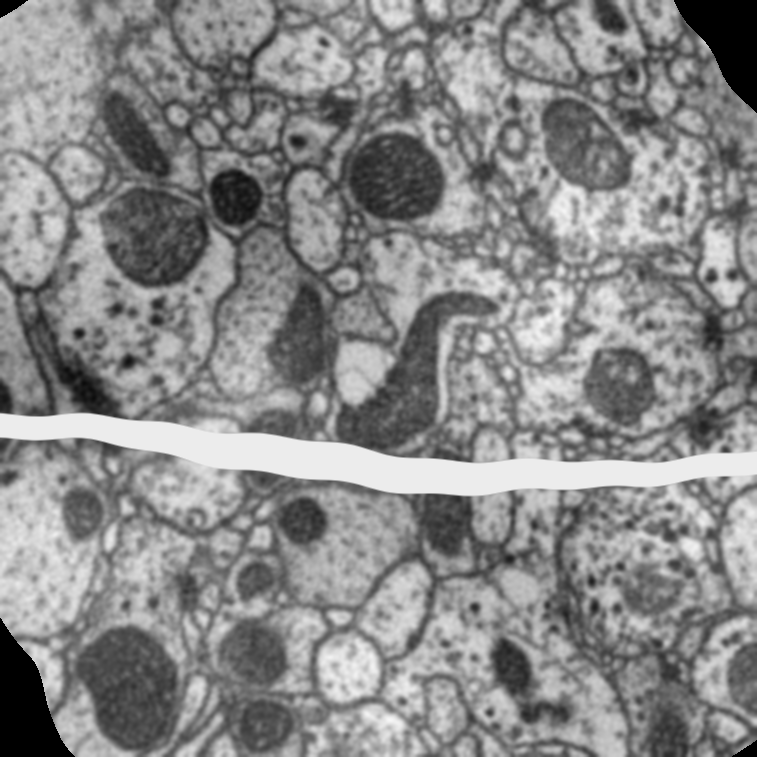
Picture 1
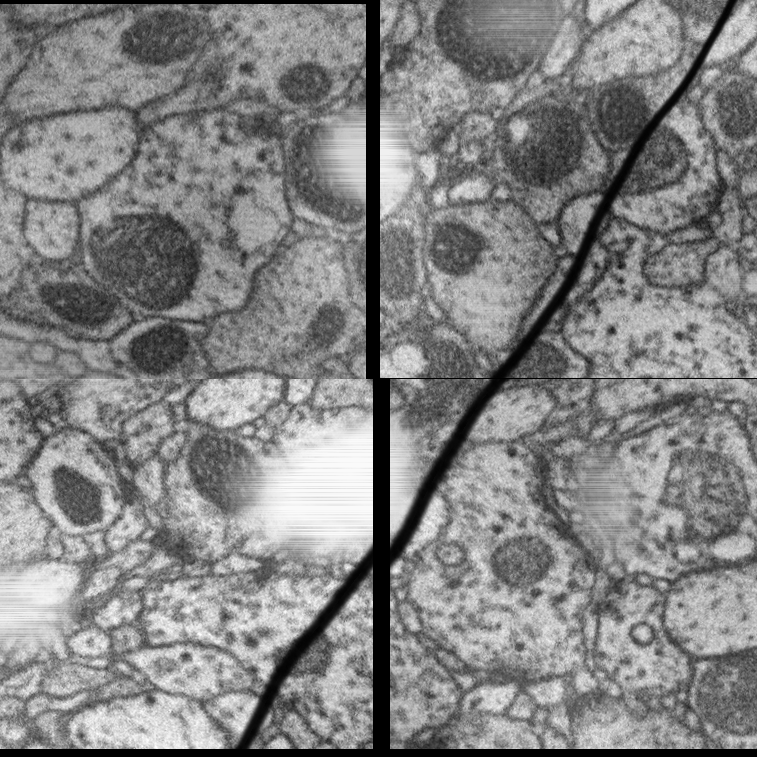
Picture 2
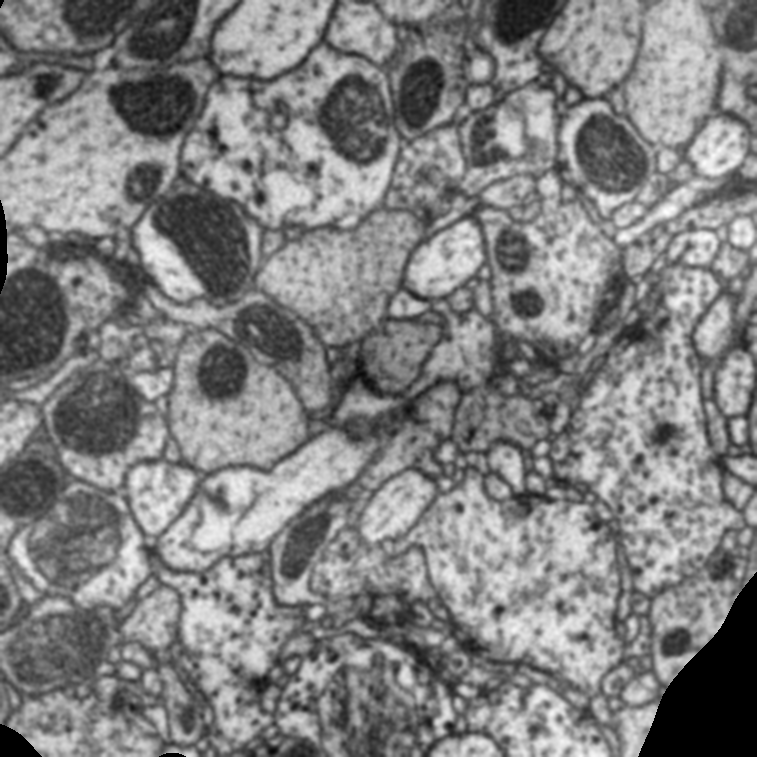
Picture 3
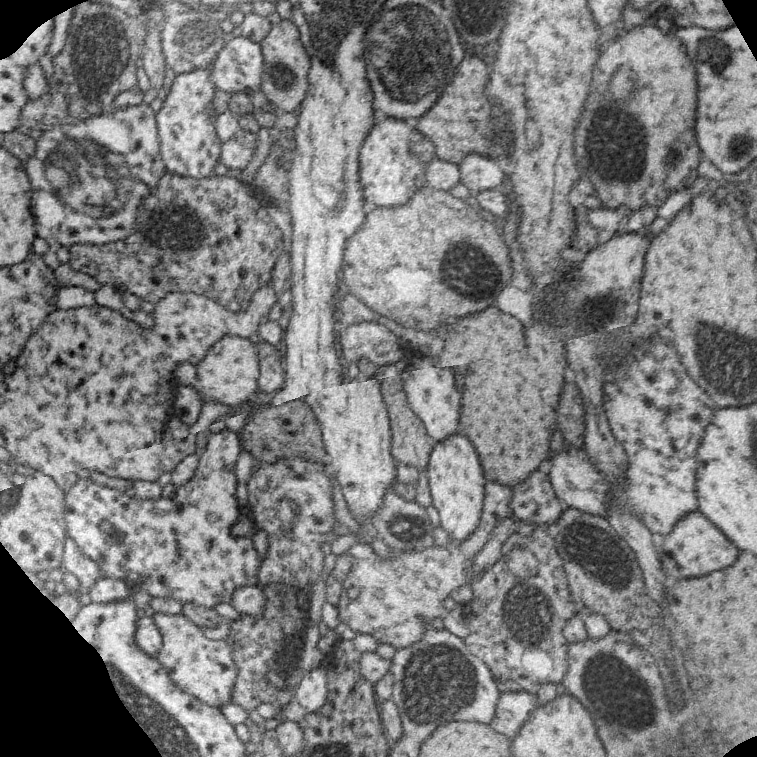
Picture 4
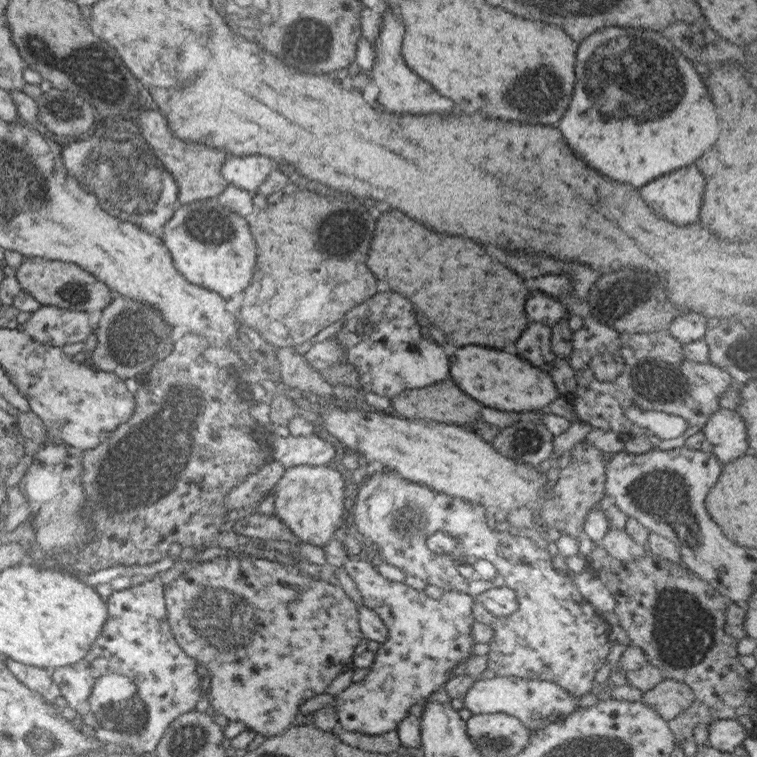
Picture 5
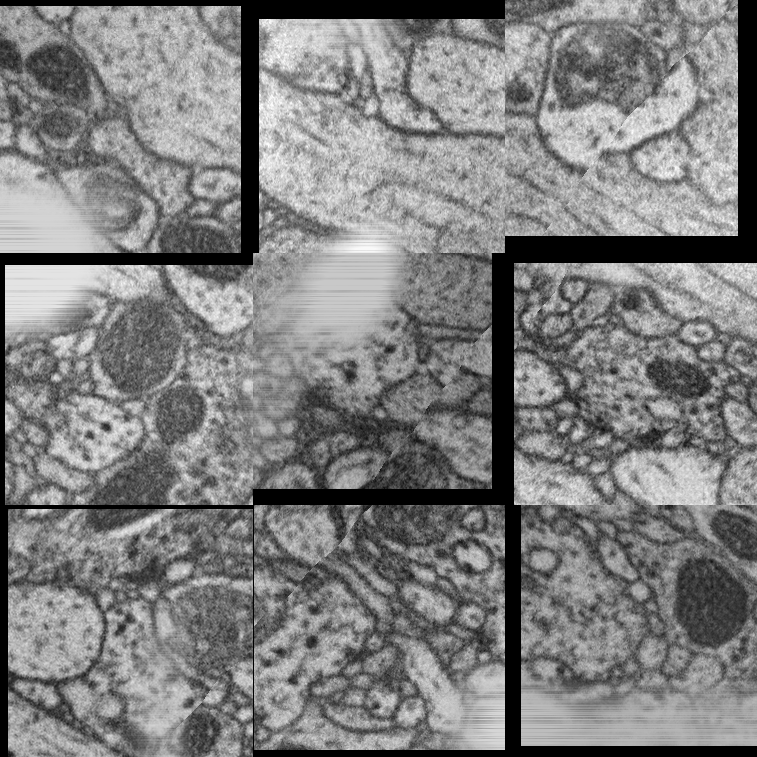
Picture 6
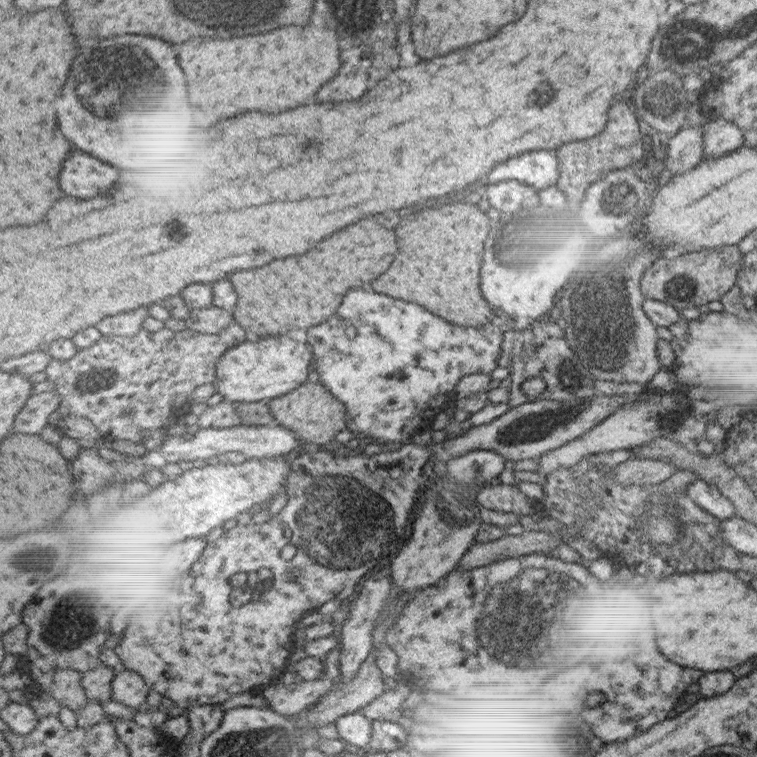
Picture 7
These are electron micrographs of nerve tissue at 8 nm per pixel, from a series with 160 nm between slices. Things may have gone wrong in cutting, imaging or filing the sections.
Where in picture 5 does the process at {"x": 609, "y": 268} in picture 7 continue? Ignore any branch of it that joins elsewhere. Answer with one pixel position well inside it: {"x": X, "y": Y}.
{"x": 131, "y": 336}

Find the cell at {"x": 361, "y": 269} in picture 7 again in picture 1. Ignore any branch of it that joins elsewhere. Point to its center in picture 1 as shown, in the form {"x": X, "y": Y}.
{"x": 273, "y": 326}

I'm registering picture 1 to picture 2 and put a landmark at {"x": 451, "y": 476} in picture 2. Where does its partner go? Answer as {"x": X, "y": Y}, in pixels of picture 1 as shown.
{"x": 520, "y": 373}

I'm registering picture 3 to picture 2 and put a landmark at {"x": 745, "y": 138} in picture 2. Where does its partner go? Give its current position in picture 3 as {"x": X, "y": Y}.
{"x": 11, "y": 623}

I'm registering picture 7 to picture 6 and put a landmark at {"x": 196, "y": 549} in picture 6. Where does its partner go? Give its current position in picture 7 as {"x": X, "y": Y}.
{"x": 559, "y": 536}

